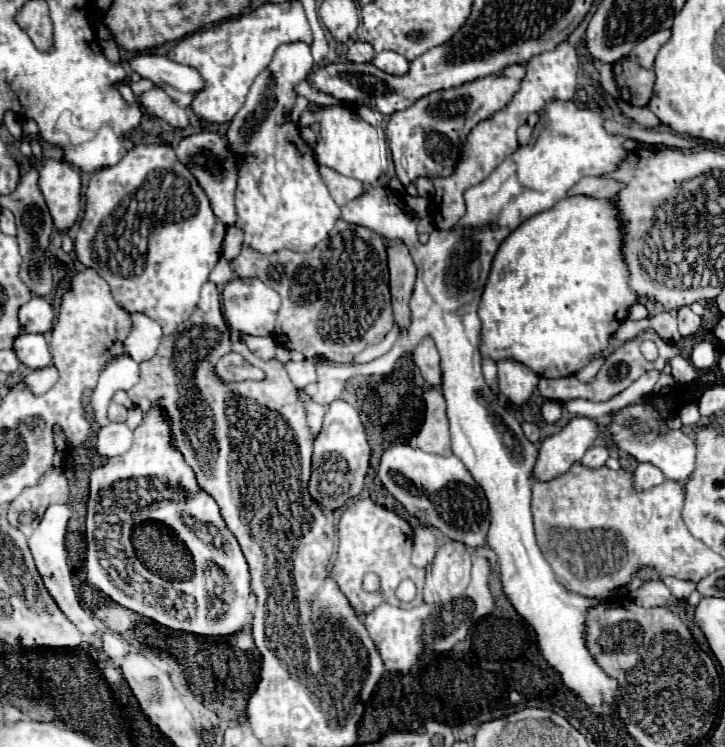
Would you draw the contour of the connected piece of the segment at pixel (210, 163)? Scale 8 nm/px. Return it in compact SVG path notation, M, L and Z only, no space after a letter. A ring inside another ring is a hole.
M200 132L194 136L184 138L176 146L176 156L182 164L188 166L188 170L198 178L202 190L208 194L214 214L220 218L222 224L230 226L236 222L234 212L234 190L236 190L236 158L228 152L224 138L214 132Z

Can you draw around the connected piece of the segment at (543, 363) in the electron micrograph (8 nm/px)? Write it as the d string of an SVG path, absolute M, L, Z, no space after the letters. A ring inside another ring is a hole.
M566 196L558 206L528 218L502 242L494 256L486 290L478 306L482 320L482 358L502 362L506 358L522 362L544 378L564 378L576 374L594 356L606 350L610 336L626 320L628 308L638 296L626 284L626 264L622 260L622 232L614 200L586 196Z

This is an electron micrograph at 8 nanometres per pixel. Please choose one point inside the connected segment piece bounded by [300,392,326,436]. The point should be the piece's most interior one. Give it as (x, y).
(314, 412)

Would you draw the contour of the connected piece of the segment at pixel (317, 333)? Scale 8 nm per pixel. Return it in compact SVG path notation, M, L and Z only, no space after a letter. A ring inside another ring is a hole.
M338 220L336 222L336 232L322 240L314 250L310 252L292 252L292 250L278 250L274 254L258 254L254 250L248 250L248 248L242 248L242 252L232 260L232 268L236 270L236 274L240 278L258 278L262 282L266 282L270 288L274 288L280 298L282 298L282 308L278 312L278 320L276 320L276 342L282 344L284 348L288 350L300 350L308 360L316 358L316 356L322 356L330 362L336 362L336 364L350 364L354 354L362 352L366 346L372 346L372 344L378 344L382 342L382 338L388 334L388 330L392 328L394 324L394 316L392 316L392 306L390 306L390 292L388 292L388 268L386 268L386 246L384 246L384 240L380 234L374 234L370 228L366 226L358 226L358 224L352 224L352 222L346 222L346 220Z

